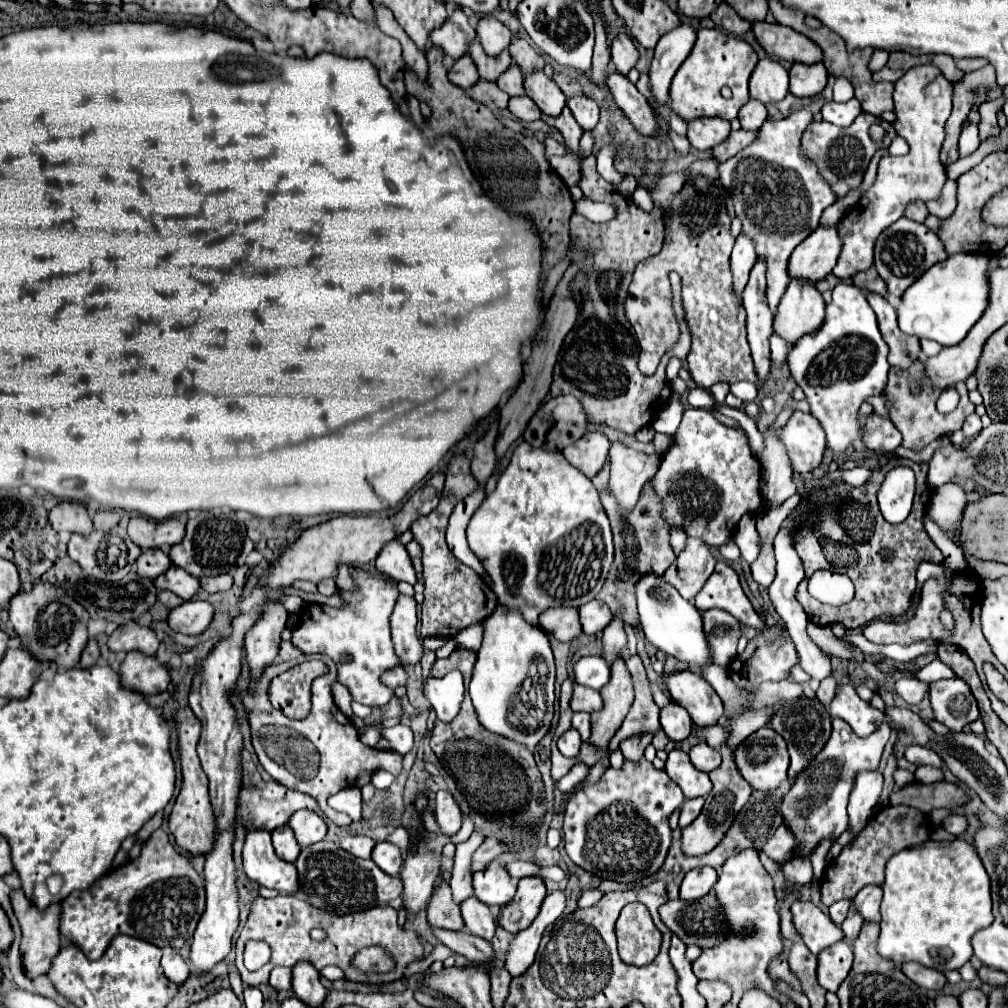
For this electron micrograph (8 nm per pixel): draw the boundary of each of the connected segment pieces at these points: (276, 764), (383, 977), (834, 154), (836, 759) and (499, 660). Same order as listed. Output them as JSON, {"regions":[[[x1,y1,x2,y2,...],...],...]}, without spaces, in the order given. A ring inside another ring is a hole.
{"regions":[[[320,657,320,659,326,663,328,673,320,675,312,685,312,711,306,719,300,719,300,721,288,719,280,711,274,711,274,707,268,701,270,679,274,675,284,673,292,665,296,665,296,661,268,665,268,669,256,681,252,681,252,677,250,677,248,693,244,697,244,707,248,711,248,721,250,721,250,729,252,729,252,745,258,753,260,763,266,769,266,773,274,781,286,785,288,789,314,797,318,801,322,813,332,823,346,827,346,825,350,825,350,817,346,813,338,813,338,811,330,809,326,803,328,797,338,793,340,789,354,785,358,773,364,769,368,769,368,771,386,769,392,775,398,775,402,771,402,755,396,751,380,751,374,747,366,747,360,741,358,731,354,729,352,721,336,707,334,697,332,697,330,683,336,681,336,665,332,661,328,661,328,657]],[[278,895,274,899,264,899,258,897,252,907,250,907,250,915,248,921,236,941,236,967,242,975,242,981,250,987,258,987,258,985,268,985,268,975,274,967,294,967,298,961,306,961,312,963,318,971,326,965,336,965,344,971,346,979,350,981,358,981,358,983,386,983,386,981,396,981,402,979,402,973,406,969,406,965,418,957,424,955,422,943,420,939,412,933,406,931,402,927,398,927,398,913,396,909,392,909,390,905,377,905,372,909,360,911,360,913,350,913,350,915,336,915,332,917,330,913,318,911,314,905,296,899,294,895],[312,929,322,929,326,933,326,939,322,941,314,941,310,937],[360,933,364,933,364,937,360,937],[246,941,266,941,270,945,270,961,260,967,258,971,248,971,242,963,242,953,244,953,244,945],[370,945,378,945,384,951,388,951,394,959,396,959,396,967,390,973,376,973,376,975,366,975,356,971,356,967,352,967,352,957],[410,957,410,961,406,961]],[[860,113,856,117,856,121,850,125,850,127,836,127,832,123,810,123,808,129,802,133,802,155,804,159,810,159,816,163,818,167,818,173,824,177,824,181,828,181,828,185,832,187,832,191,836,193,838,199,842,199,848,191,856,189,864,177,864,171,872,159,872,155,878,151,878,149,884,149,888,147,888,143,884,141,882,145,880,143,874,143,868,135,868,127,872,123,882,123,886,127,886,141,892,141,896,137,896,129,892,123,884,121,882,117,876,117,876,115,870,115,870,113]],[[832,719,832,735,818,757,812,759,812,765,798,773,790,791,782,797,780,813,788,831,796,837,798,849,796,855,810,859,812,851,824,839,838,839,848,829,846,805,854,785,854,779,860,771,876,771,884,745,890,737,890,725,884,721,872,735,858,737,852,733,852,727,844,719]],[[498,607,486,621,484,621,484,641,478,651,478,659,474,665,472,681,470,681,470,697,472,705,476,709,478,721,492,733,508,737,526,749,534,751,542,737,550,731,550,721,554,715,554,709,538,711,538,705,532,709,526,709,526,729,520,729,510,721,512,703,524,683,524,679,530,675,530,665,534,661,546,661,546,665,552,665,548,661,554,661,552,649,548,643,546,633,542,629,526,623,522,615,516,609,504,609]]]}

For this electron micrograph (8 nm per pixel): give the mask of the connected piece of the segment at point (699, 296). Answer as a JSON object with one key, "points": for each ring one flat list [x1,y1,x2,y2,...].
{"points":[[698,177,684,185,680,195,676,195,672,209,668,211,670,221,670,247,668,249,668,265,670,271,676,271,682,277,682,307,684,317,692,335,692,347,688,353,688,371,698,387,710,389,714,383,738,383,750,381,756,383,756,369,752,363,748,339,746,339,746,311,738,297,732,293,732,277,730,277,730,253,734,247,734,237,730,235,730,217,724,205,724,191,714,183,708,183,704,177]]}

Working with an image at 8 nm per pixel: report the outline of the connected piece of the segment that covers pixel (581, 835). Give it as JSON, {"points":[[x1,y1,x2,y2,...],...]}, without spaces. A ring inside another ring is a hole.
{"points":[[624,761,620,769,608,767,604,777,596,785,584,783,576,793,568,797,564,811,564,847,568,857,582,869,594,871,602,879,614,879,622,883,640,881,656,873,668,853,672,831,668,827,670,815,684,803,682,789,666,775,666,771,656,769,650,761]]}

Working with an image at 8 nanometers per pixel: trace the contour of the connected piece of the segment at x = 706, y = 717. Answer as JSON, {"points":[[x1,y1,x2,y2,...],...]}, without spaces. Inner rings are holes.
{"points":[[674,671,662,677,670,697,688,711,698,727,716,725,722,715,722,701,702,675,692,671]]}

